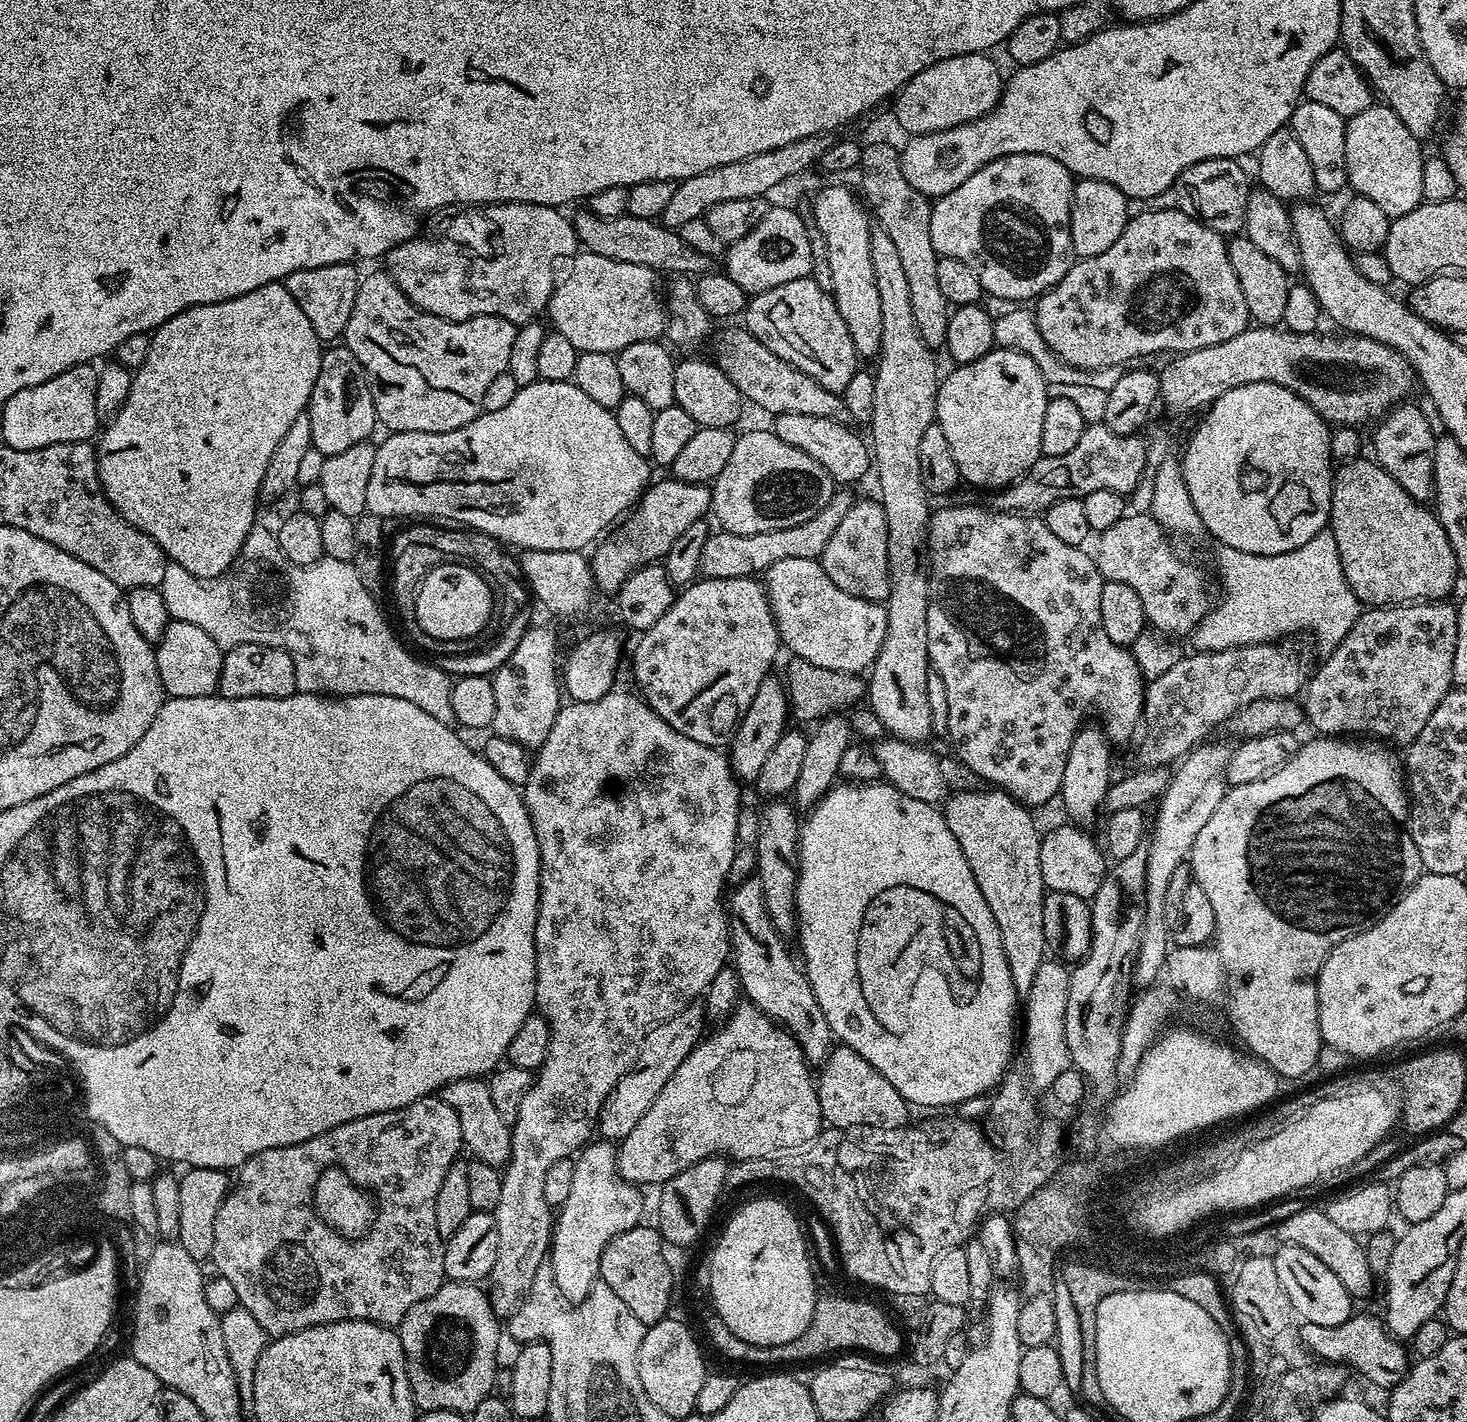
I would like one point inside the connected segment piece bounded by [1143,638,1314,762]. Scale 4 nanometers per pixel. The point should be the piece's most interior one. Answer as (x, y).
(1182, 707)

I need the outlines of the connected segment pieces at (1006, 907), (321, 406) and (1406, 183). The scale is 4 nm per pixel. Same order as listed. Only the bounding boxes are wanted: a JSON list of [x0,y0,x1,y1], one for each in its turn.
[[942,786,1046,998],[306,346,378,456],[1344,103,1426,218]]

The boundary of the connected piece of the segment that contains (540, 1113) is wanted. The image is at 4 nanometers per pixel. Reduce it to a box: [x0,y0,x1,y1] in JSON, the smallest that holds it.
[490,691,742,1318]

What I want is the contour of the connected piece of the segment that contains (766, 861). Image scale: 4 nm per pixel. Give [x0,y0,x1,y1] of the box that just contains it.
[755,798,800,934]

